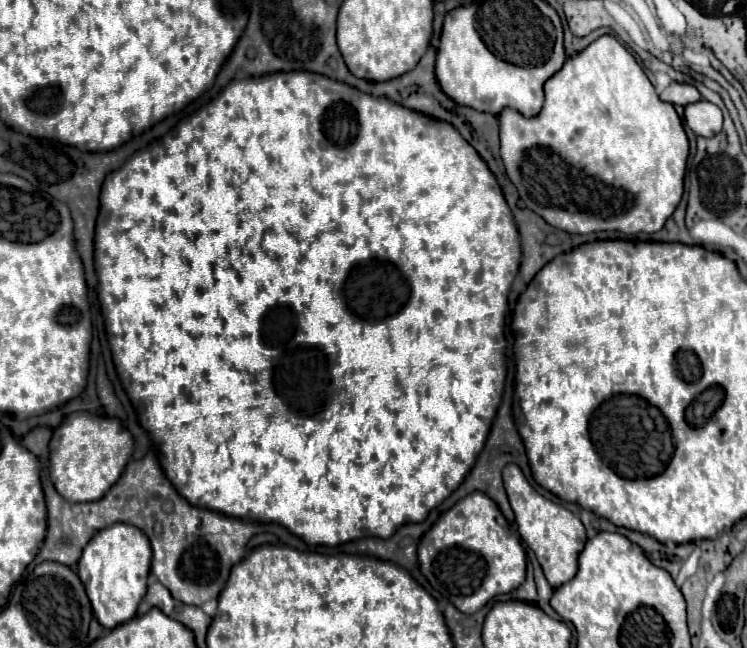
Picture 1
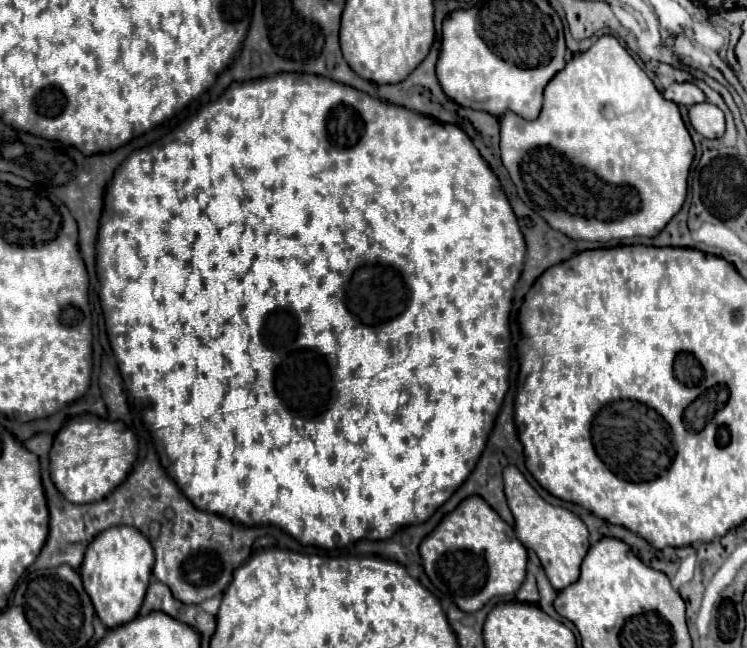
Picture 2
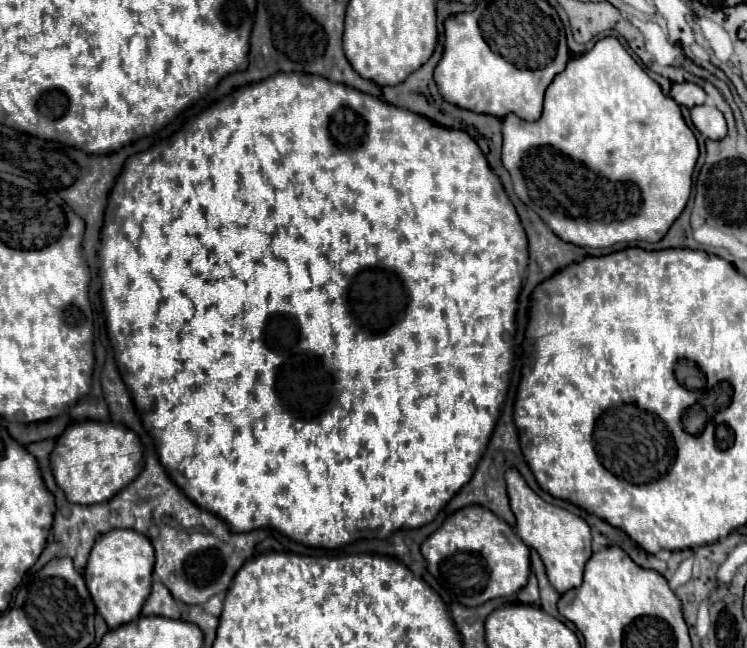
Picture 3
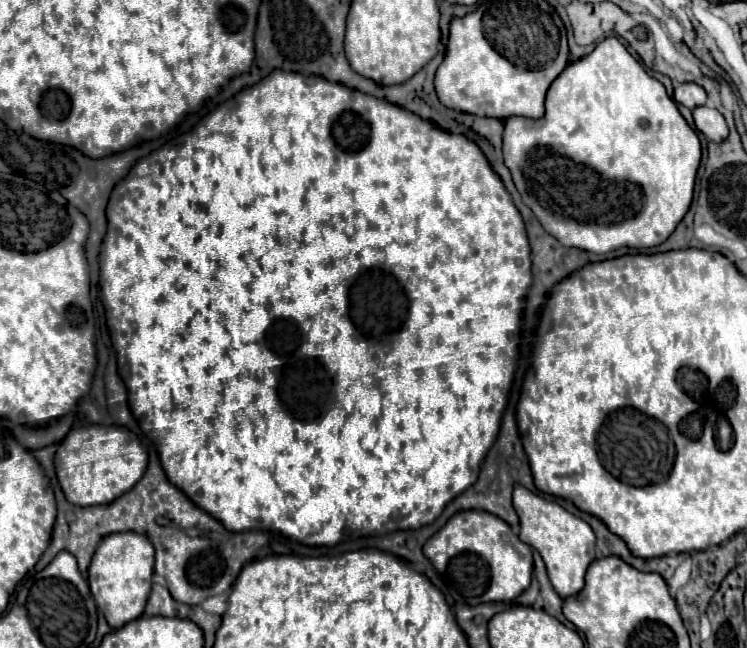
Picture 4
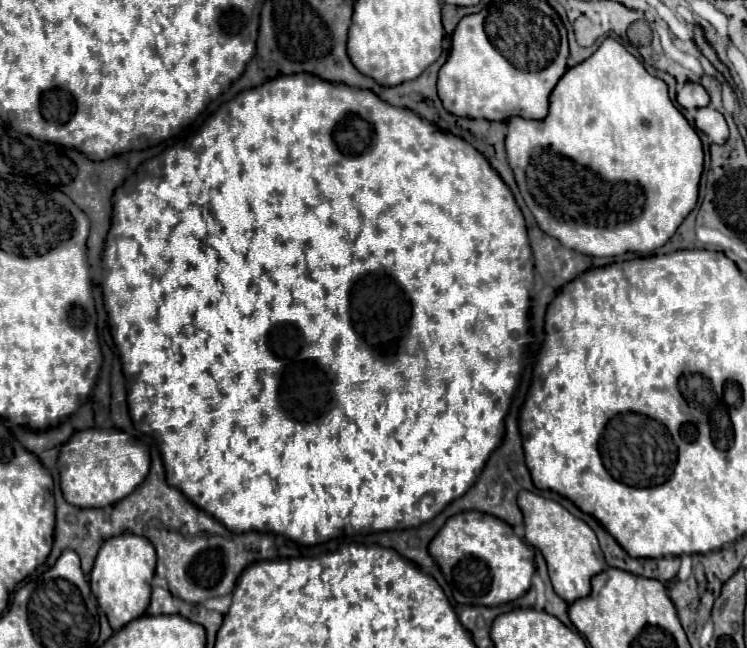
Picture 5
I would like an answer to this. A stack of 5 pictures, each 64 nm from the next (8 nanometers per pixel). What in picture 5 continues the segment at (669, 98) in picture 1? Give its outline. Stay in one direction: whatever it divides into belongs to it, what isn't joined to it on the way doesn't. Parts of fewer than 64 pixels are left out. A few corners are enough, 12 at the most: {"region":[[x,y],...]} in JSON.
{"region":[[686,82],[676,100],[686,110],[708,106],[702,84]]}

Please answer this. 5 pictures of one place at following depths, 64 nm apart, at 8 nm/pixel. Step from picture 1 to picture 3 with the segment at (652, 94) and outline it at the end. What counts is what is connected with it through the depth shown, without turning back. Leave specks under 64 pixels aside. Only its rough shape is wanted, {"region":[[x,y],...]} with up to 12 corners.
{"region":[[614,36],[540,120],[504,118],[516,196],[560,240],[658,242],[700,154]]}

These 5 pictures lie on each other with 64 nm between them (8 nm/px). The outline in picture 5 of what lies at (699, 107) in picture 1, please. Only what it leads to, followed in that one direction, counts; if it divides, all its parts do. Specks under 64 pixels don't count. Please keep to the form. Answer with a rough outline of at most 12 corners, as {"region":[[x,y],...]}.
{"region":[[698,108],[694,124],[716,144],[728,140],[724,116]]}

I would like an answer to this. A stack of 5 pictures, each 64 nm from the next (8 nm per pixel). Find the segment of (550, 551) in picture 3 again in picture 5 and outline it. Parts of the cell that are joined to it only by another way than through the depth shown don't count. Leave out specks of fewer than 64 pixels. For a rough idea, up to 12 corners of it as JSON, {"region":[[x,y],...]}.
{"region":[[520,492],[524,538],[572,604],[608,568],[592,528]]}

